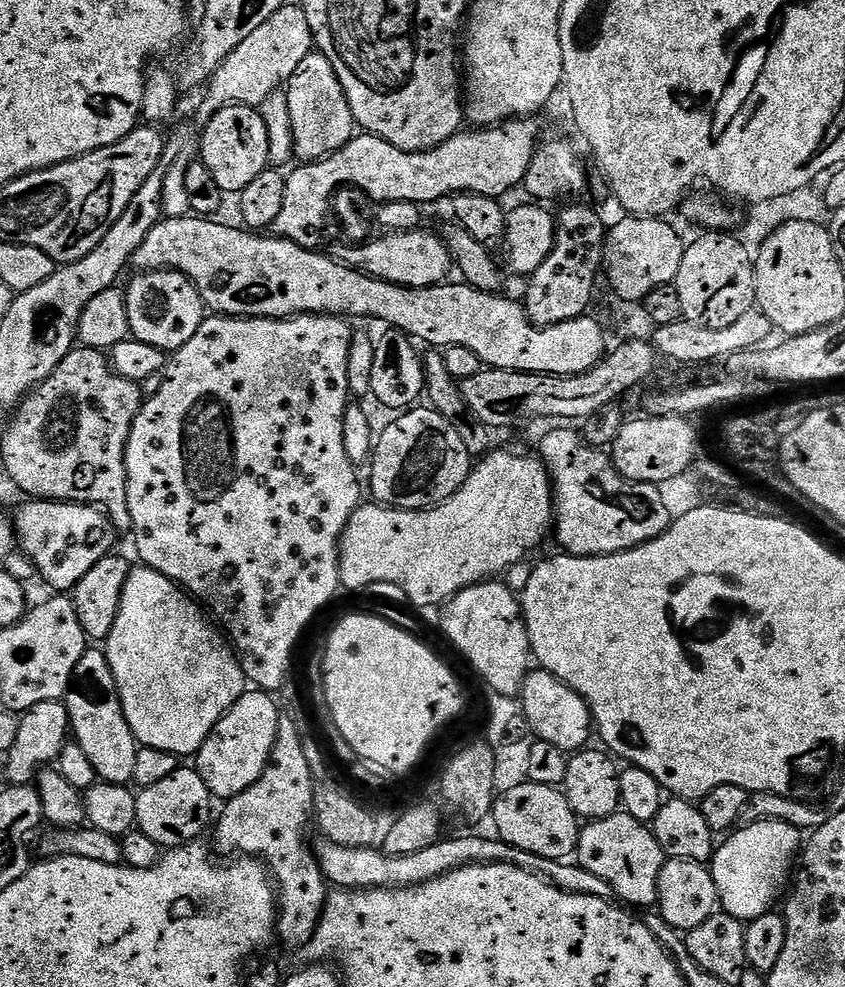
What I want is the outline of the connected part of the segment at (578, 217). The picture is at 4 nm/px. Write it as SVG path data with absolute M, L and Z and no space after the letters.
M574 205L561 207L564 209L555 213L556 233L550 254L526 280L528 289L524 292L522 307L529 321L541 328L573 320L591 309L588 307L596 288L596 272L598 276L602 268L606 224L594 209Z

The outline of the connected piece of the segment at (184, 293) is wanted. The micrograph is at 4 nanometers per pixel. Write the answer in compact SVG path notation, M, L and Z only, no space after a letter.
M157 270L133 277L124 292L131 335L150 346L163 348L168 354L186 346L206 319L206 309L196 287L180 272Z

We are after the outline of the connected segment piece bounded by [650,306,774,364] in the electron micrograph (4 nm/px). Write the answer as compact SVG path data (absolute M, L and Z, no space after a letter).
M753 307L737 318L731 326L723 330L706 330L706 326L694 326L694 322L680 319L678 322L659 325L656 333L650 336L650 343L657 357L673 360L676 364L712 364L715 360L727 361L728 357L739 352L751 352L763 345L768 335L773 335L772 324L760 309Z

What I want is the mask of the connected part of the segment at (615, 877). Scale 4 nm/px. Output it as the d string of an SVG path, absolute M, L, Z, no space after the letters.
M623 810L601 820L589 820L581 827L575 859L590 874L598 874L617 901L625 900L620 902L633 904L628 905L633 909L656 904L656 882L666 857L647 823L635 820Z

